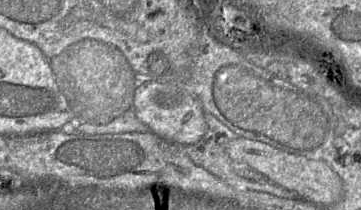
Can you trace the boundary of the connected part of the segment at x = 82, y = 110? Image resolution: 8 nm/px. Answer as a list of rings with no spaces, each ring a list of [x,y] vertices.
[[[84,40],[49,61],[56,83],[74,112],[76,122],[105,124],[132,109],[136,77],[124,57],[113,48]]]

